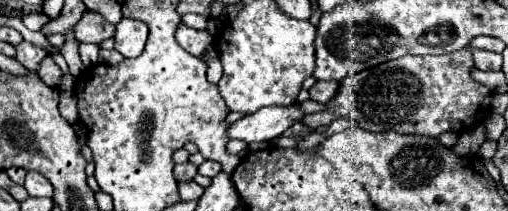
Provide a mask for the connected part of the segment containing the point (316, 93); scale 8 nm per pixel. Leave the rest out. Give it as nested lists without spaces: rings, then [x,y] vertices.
[[[317,80],[313,88],[309,90],[309,94],[311,94],[311,100],[327,104],[337,94],[337,88],[339,88],[339,82],[319,82]]]

